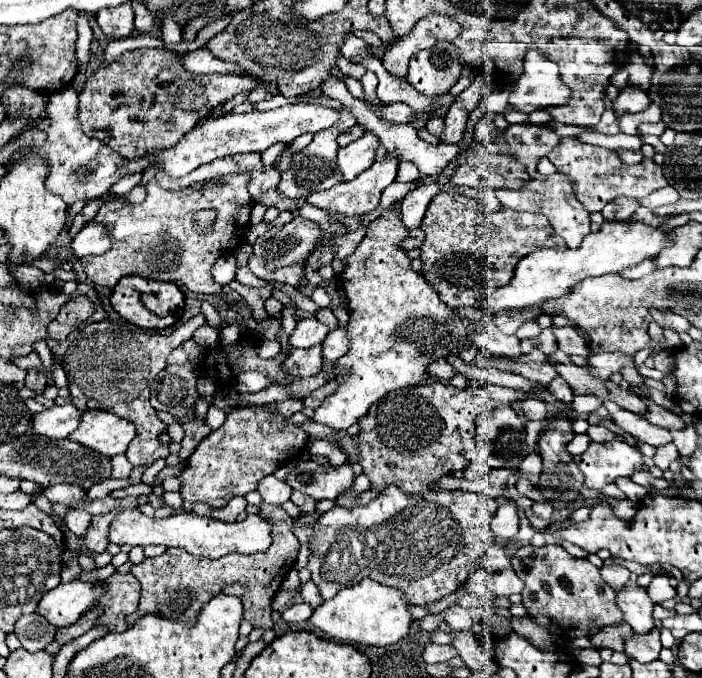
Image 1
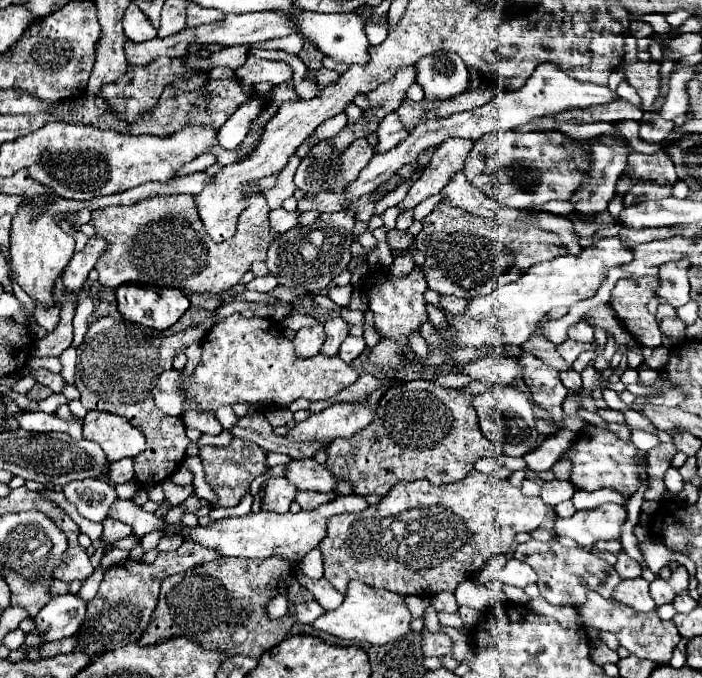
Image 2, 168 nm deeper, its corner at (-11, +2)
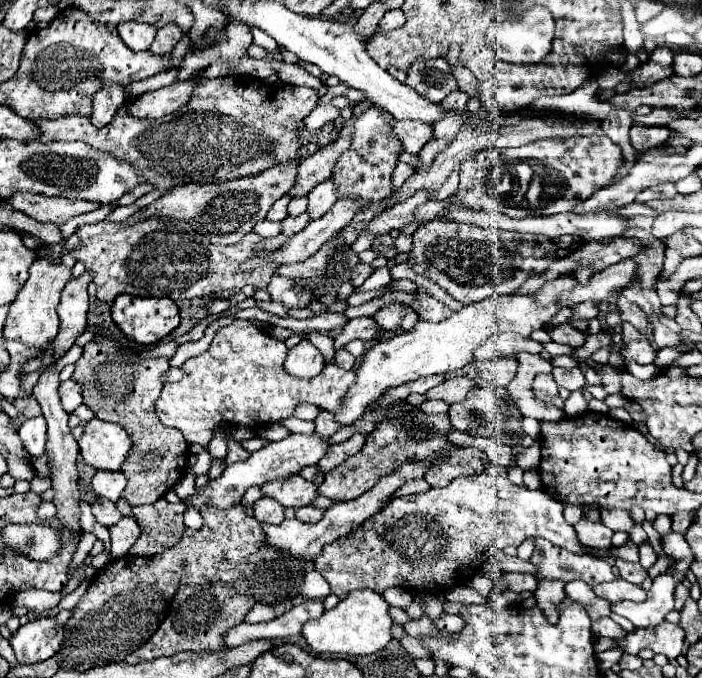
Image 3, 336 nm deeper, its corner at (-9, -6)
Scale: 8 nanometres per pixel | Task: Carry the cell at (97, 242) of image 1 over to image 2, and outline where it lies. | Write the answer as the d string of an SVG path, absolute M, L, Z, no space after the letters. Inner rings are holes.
M99 235L89 237L87 245L71 257L71 261L63 273L63 283L65 283L67 291L71 291L71 293L79 291L85 285L89 271L93 269L93 265L97 263L97 259L101 257L101 253L105 249L107 249L107 241L103 241L103 237L99 237Z

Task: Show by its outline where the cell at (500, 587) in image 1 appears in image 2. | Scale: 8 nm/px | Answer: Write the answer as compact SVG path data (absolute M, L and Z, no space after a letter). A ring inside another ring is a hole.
M509 559L507 565L497 573L497 581L505 583L505 585L513 585L513 587L525 589L529 583L537 583L537 575L535 575L535 571L533 571L529 565L525 565L523 561Z

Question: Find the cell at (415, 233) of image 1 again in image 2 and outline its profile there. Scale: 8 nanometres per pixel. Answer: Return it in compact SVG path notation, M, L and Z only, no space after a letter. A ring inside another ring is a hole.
M391 229L387 231L387 243L393 251L407 251L413 247L415 237L407 231L399 231L399 229Z

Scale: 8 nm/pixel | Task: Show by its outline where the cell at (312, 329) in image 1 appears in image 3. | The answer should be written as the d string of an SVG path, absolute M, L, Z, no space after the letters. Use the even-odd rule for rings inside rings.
M301 339L299 345L289 349L283 367L293 377L309 379L309 377L315 377L321 373L323 357L315 345L311 345L307 339Z

